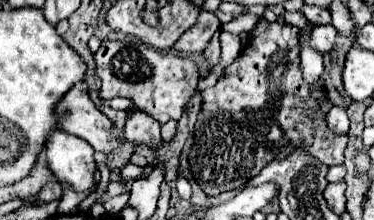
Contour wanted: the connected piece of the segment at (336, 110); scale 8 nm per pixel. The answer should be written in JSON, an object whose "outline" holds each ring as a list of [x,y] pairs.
{"outline":[[[334,105],[334,107],[328,111],[326,123],[328,123],[330,131],[334,131],[334,133],[346,133],[346,131],[350,129],[350,119],[348,119],[344,107],[340,107],[340,105]]]}

